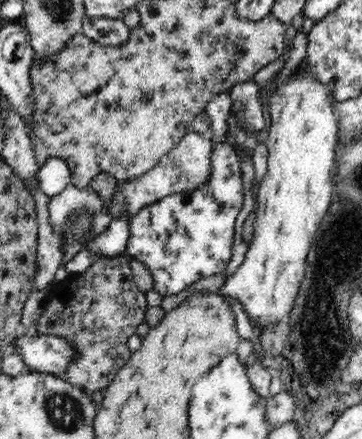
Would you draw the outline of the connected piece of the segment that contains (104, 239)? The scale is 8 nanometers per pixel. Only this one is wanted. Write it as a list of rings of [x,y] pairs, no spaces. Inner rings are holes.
[[[127,218],[114,219],[103,232],[97,235],[96,239],[90,240],[85,248],[74,256],[67,265],[67,275],[87,270],[94,261],[98,261],[102,257],[125,255],[128,241],[129,224]]]

